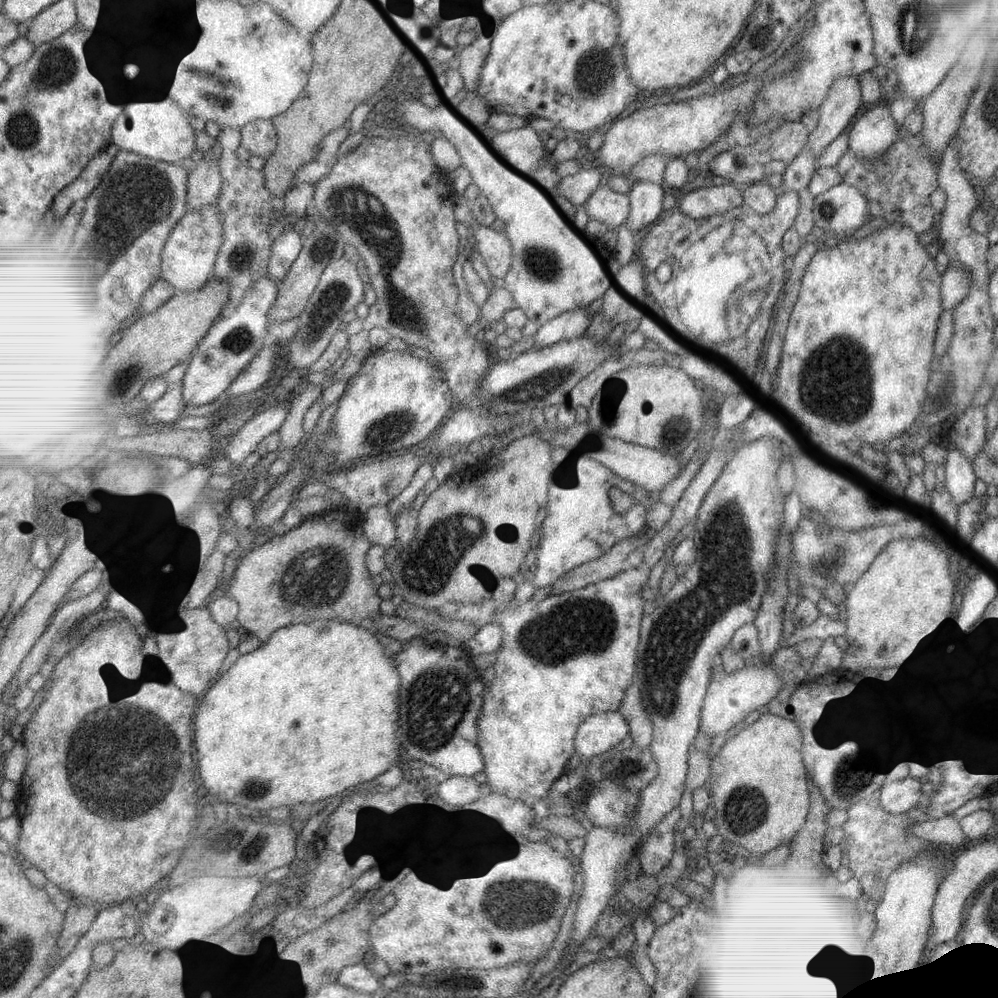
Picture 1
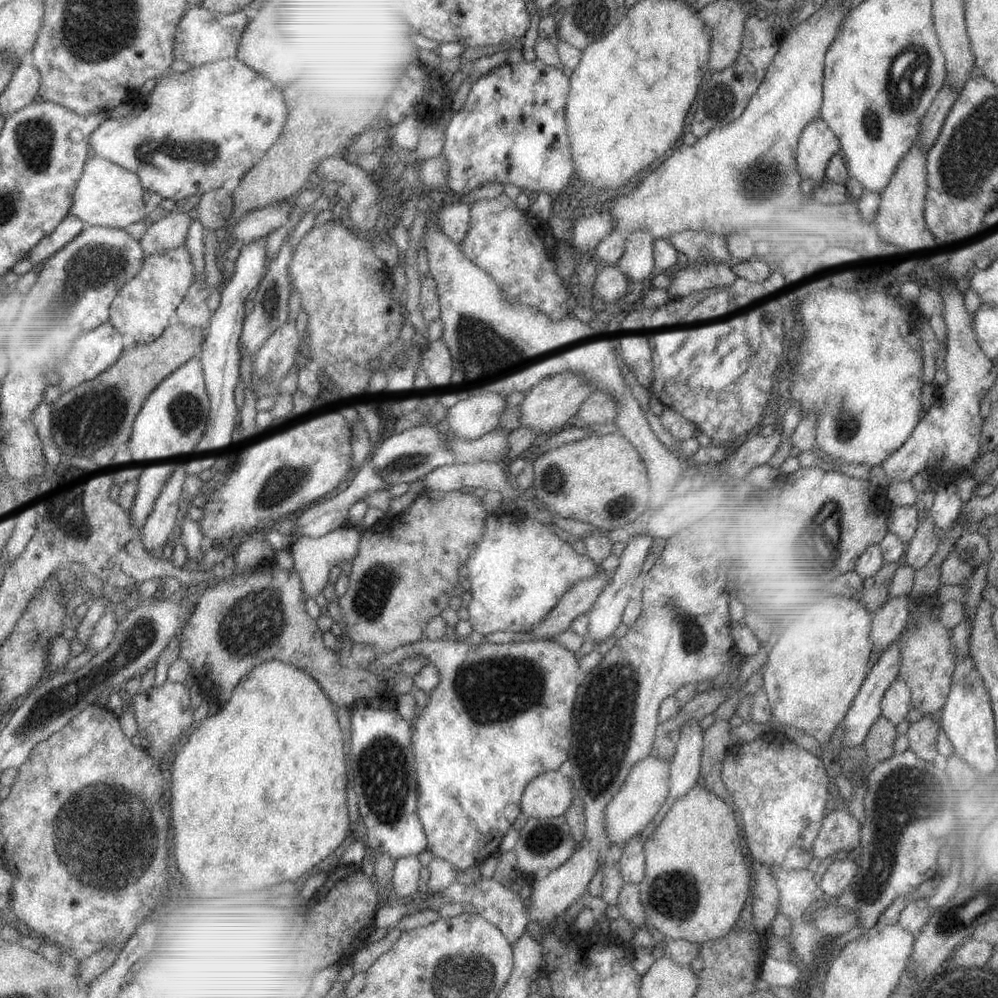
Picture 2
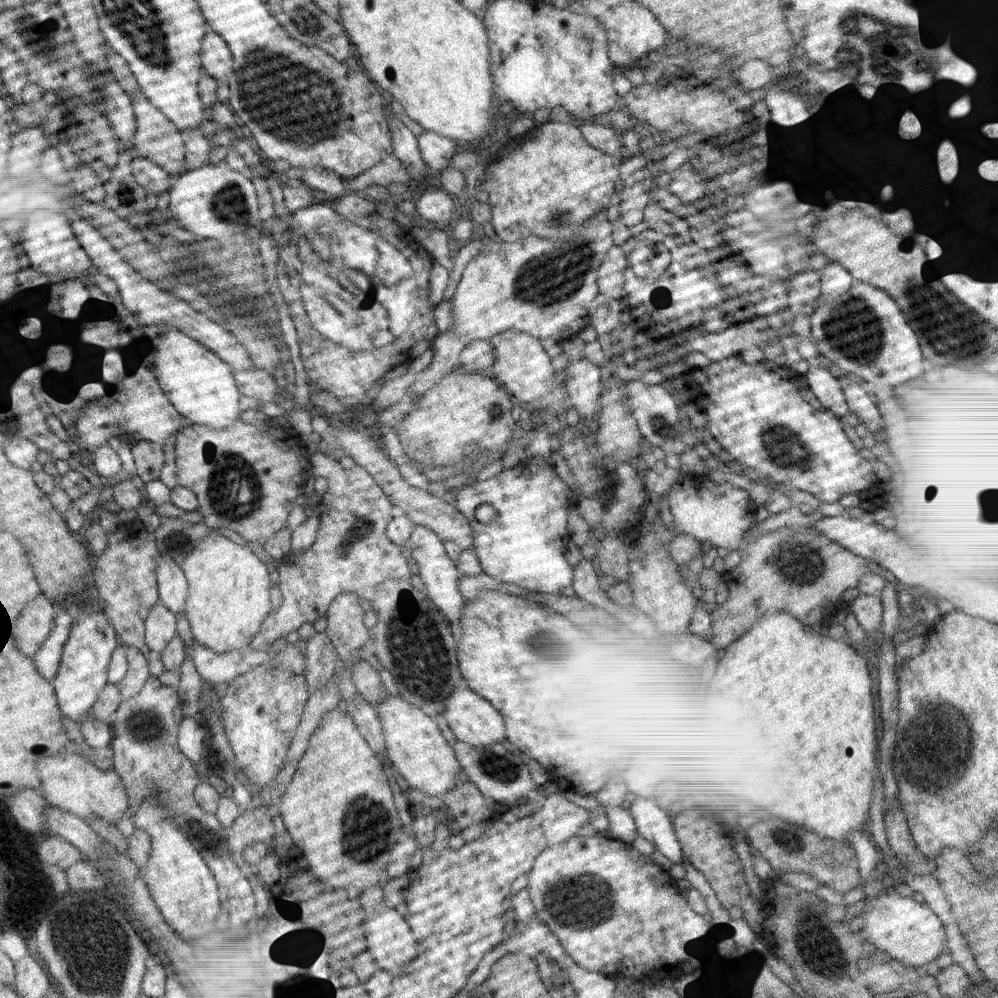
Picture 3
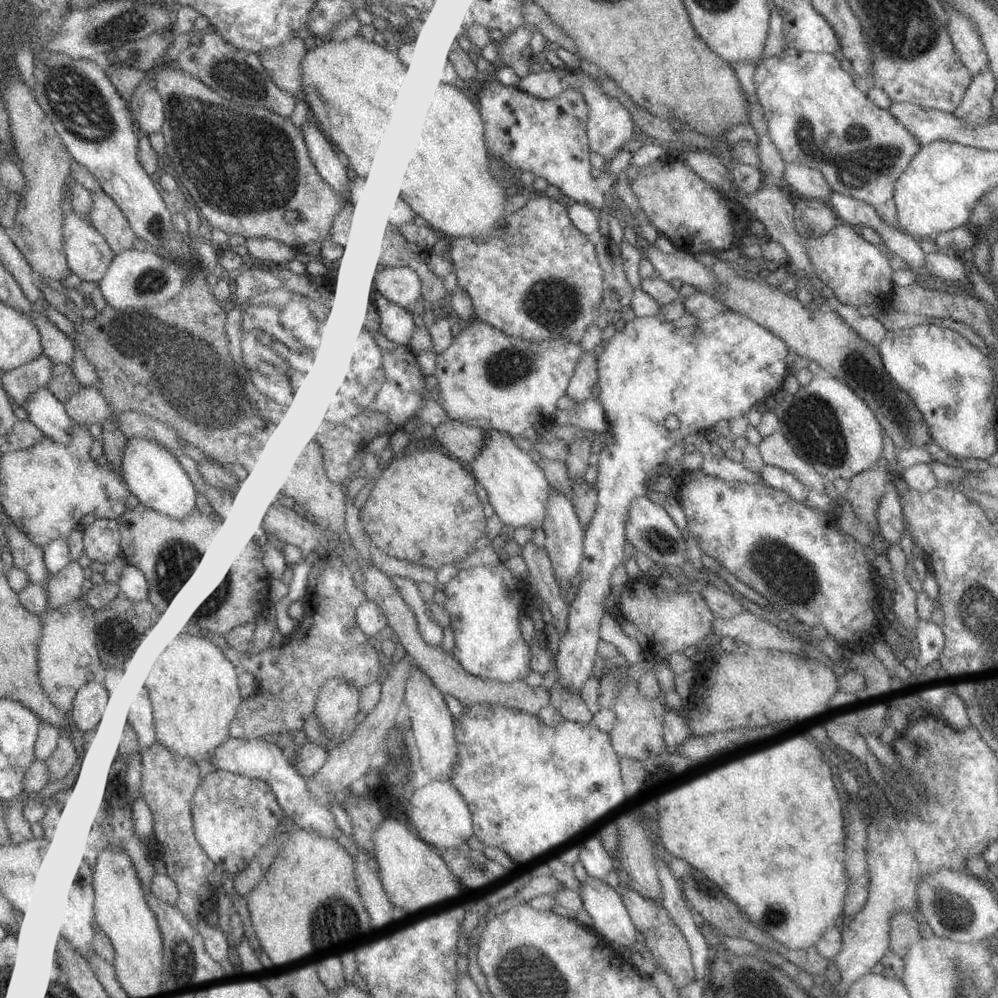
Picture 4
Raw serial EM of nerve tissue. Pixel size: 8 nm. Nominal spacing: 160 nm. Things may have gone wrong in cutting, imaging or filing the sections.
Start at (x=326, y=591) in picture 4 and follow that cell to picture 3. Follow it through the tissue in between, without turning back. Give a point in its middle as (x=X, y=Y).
(x=350, y=554)

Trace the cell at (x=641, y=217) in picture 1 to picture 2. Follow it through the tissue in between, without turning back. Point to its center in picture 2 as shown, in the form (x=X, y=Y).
(x=637, y=263)

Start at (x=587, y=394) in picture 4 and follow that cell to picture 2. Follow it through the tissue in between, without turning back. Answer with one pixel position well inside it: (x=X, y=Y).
(x=438, y=364)

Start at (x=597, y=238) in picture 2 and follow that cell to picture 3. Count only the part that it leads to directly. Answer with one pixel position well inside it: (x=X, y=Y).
(x=435, y=151)

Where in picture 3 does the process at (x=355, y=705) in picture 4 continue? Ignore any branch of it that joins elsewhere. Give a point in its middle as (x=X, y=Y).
(x=346, y=631)

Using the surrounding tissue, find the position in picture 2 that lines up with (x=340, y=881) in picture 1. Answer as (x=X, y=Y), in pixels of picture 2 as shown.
(x=319, y=971)

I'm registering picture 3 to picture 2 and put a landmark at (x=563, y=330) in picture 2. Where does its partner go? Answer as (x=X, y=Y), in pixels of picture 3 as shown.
(x=492, y=244)

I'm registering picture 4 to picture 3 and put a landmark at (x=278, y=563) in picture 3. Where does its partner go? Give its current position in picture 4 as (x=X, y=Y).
(x=242, y=661)

